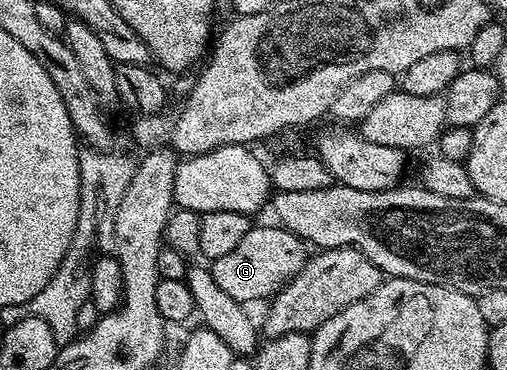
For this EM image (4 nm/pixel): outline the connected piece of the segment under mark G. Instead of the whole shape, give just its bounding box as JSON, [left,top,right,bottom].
[210,226,309,305]

